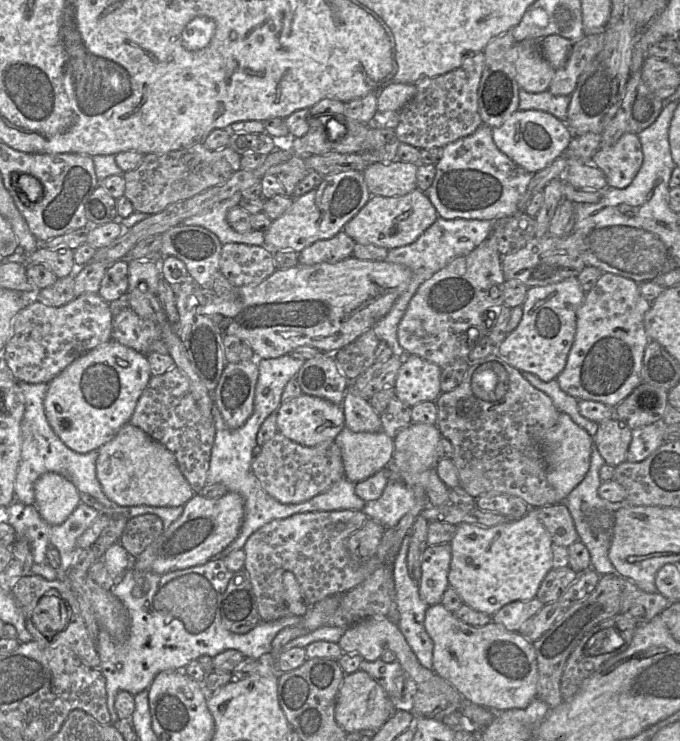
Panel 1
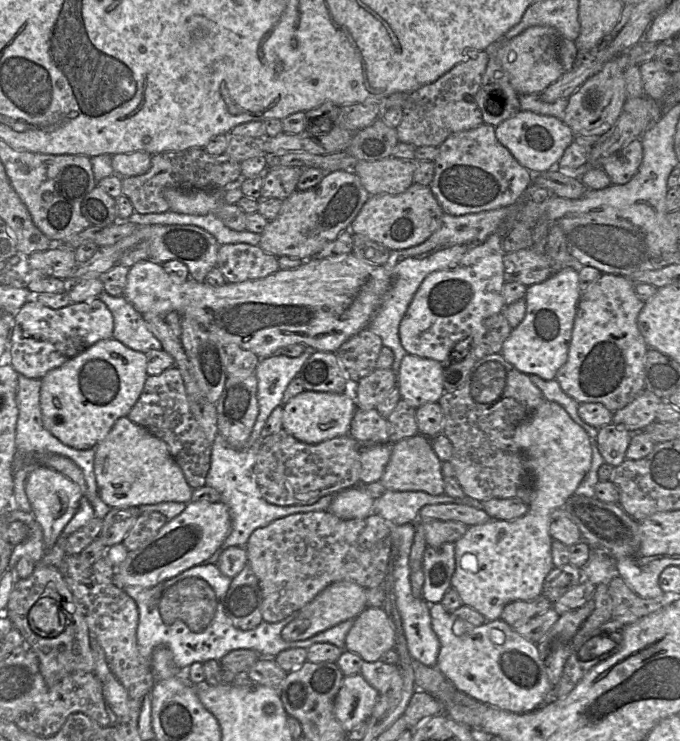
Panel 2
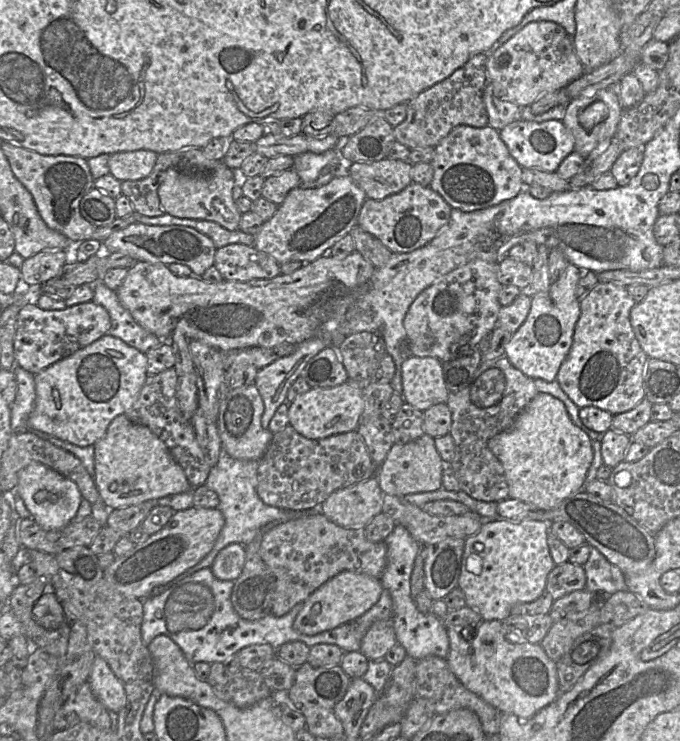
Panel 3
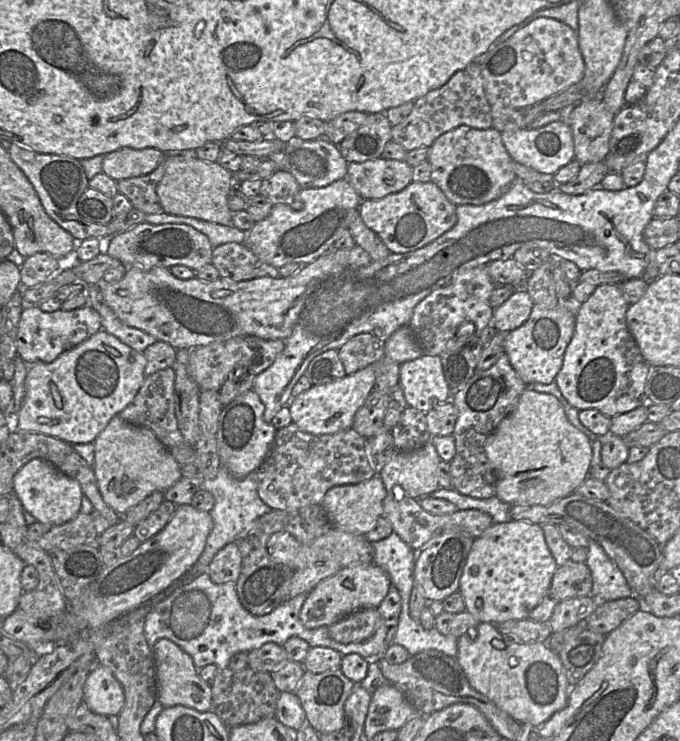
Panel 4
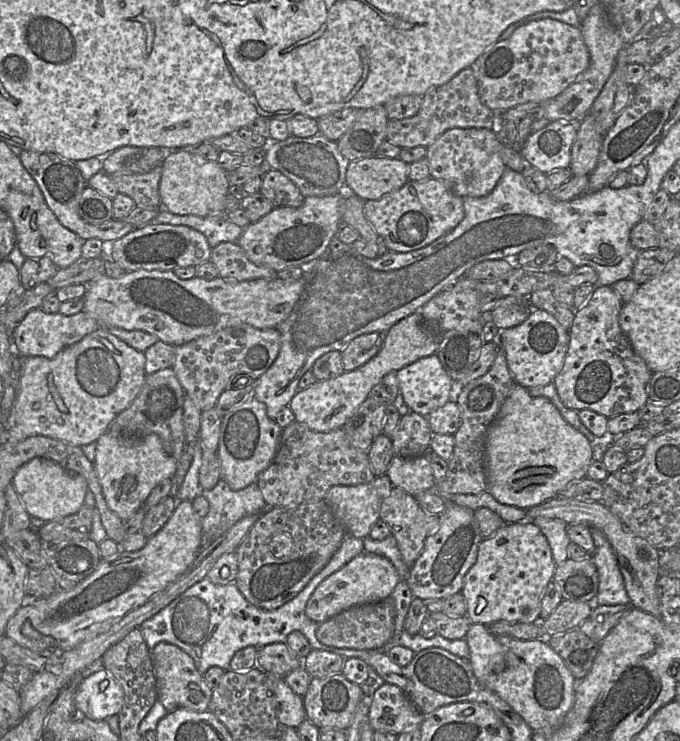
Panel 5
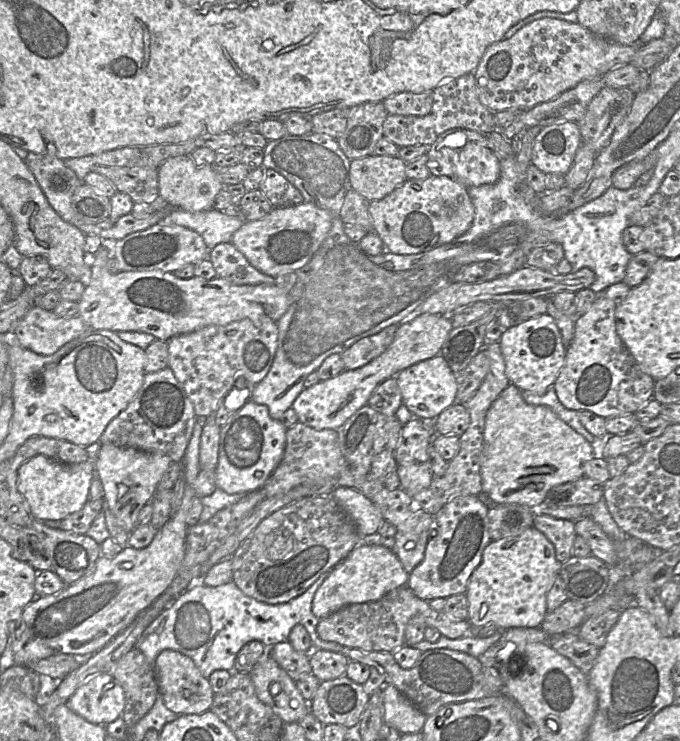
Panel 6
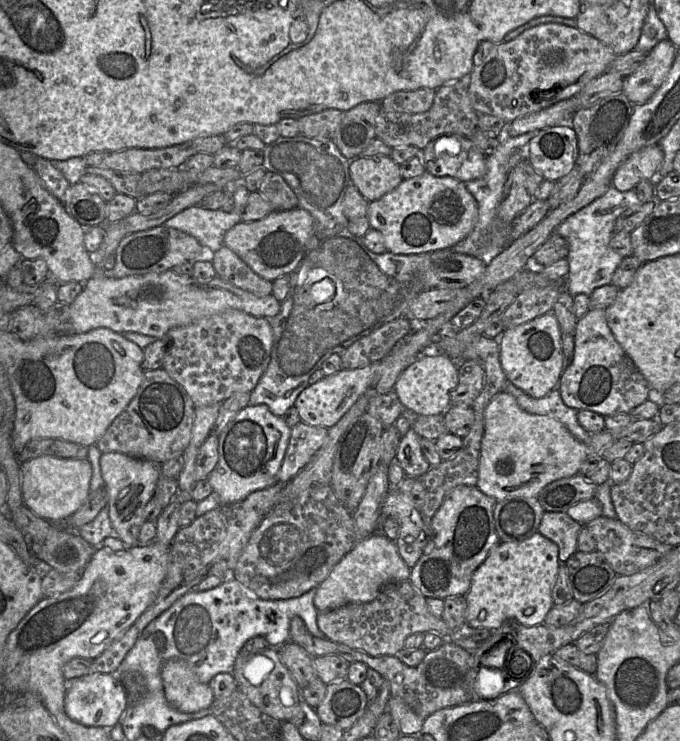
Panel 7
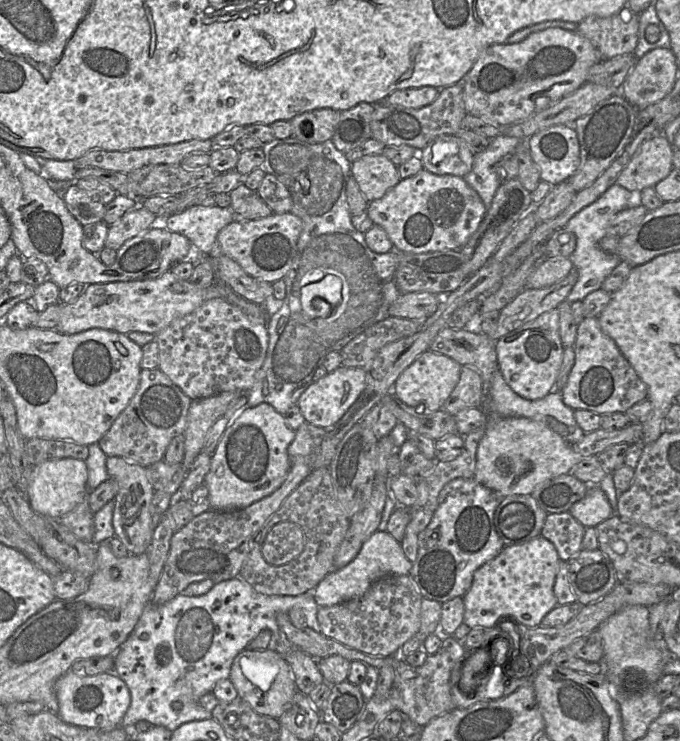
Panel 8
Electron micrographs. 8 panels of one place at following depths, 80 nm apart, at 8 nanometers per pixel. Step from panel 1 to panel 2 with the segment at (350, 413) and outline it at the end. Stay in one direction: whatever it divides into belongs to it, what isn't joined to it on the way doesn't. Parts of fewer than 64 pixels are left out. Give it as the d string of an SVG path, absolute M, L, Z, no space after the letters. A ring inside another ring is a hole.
M356 409L348 434L361 446L390 443L387 420L375 409Z

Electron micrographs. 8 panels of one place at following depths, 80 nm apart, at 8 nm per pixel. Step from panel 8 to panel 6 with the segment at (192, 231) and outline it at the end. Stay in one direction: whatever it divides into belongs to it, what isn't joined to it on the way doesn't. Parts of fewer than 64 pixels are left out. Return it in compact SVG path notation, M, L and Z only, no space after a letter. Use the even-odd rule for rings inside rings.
M174 209L159 223L164 226L183 226L197 232L208 249L212 250L219 243L231 242L233 234L243 225L243 220L214 209L202 212Z

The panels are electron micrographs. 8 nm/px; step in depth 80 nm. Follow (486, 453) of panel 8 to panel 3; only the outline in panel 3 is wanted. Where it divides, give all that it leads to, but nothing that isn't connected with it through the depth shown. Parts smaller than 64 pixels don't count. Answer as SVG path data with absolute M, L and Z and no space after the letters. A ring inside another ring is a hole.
M538 393L509 429L488 441L488 447L503 465L509 498L541 510L551 510L584 490L586 474L593 461L590 437L571 421L564 404L546 393Z

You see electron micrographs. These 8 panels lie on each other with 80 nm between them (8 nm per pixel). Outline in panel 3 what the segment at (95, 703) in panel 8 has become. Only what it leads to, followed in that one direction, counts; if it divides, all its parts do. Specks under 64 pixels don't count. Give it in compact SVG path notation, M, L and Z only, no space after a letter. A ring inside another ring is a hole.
M95 655L88 682L94 695L107 710L119 713L126 705L126 692L123 684L107 662L98 655Z

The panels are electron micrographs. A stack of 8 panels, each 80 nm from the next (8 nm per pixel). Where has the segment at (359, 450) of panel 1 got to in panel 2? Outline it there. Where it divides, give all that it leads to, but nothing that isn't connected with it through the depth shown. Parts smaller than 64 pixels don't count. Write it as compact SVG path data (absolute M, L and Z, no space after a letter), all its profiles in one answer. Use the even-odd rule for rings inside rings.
M391 443L361 446L360 484L367 485L381 480L391 457L391 452Z

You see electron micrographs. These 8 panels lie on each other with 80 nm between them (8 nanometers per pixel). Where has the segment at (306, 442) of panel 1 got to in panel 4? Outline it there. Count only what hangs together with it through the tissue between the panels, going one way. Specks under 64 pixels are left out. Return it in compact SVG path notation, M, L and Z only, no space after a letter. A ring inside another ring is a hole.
M379 363L372 364L329 384L312 385L310 389L292 398L288 403L292 423L301 431L313 435L333 434L351 429L356 412L374 389L378 365Z

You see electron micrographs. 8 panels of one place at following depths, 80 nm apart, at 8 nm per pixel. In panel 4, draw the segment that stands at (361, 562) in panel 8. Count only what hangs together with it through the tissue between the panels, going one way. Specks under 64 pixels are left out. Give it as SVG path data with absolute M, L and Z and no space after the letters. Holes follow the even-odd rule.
M374 563L348 566L322 580L308 596L300 611L302 624L309 629L330 626L342 617L360 609L377 608L386 597L391 581Z

